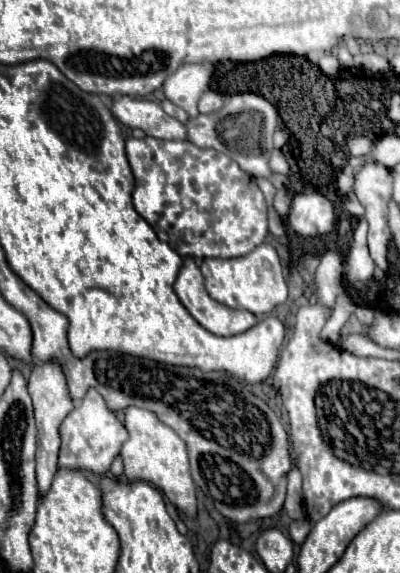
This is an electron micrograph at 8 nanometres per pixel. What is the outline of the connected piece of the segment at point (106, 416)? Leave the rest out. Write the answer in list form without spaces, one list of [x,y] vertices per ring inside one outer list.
[[[94,389],[86,391],[80,405],[76,405],[74,411],[64,419],[60,427],[60,435],[62,435],[62,445],[60,445],[58,465],[68,469],[88,469],[94,475],[108,473],[112,459],[120,453],[122,443],[128,439],[128,431],[118,419],[118,415],[110,411],[102,395],[98,395],[98,391]]]

